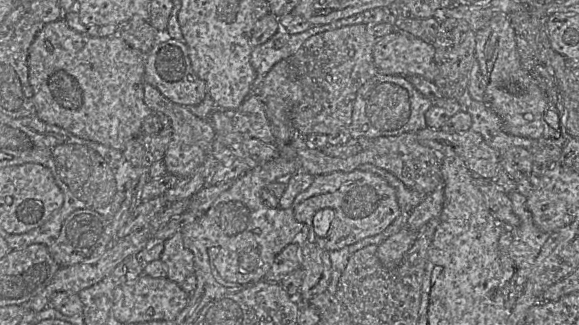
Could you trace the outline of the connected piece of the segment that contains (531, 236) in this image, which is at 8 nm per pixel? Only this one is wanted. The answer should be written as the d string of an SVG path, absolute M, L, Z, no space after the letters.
M518 191L509 195L513 212L519 218L519 225L512 229L513 240L508 250L515 265L515 273L510 279L512 286L524 286L543 245L551 233L541 231L533 222L527 208L526 197Z

